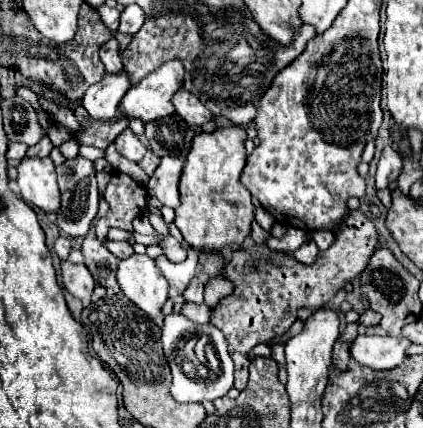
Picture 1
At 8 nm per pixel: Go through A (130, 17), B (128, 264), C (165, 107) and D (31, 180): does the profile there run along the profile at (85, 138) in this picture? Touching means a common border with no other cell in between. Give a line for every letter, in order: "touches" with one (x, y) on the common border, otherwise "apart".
A: apart
B: apart
C: touches (123, 115)
D: apart

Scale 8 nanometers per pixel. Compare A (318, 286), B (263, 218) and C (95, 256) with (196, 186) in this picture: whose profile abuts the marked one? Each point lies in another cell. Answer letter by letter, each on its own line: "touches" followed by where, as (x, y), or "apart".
A: touches (233, 243)
B: touches (254, 207)
C: apart

